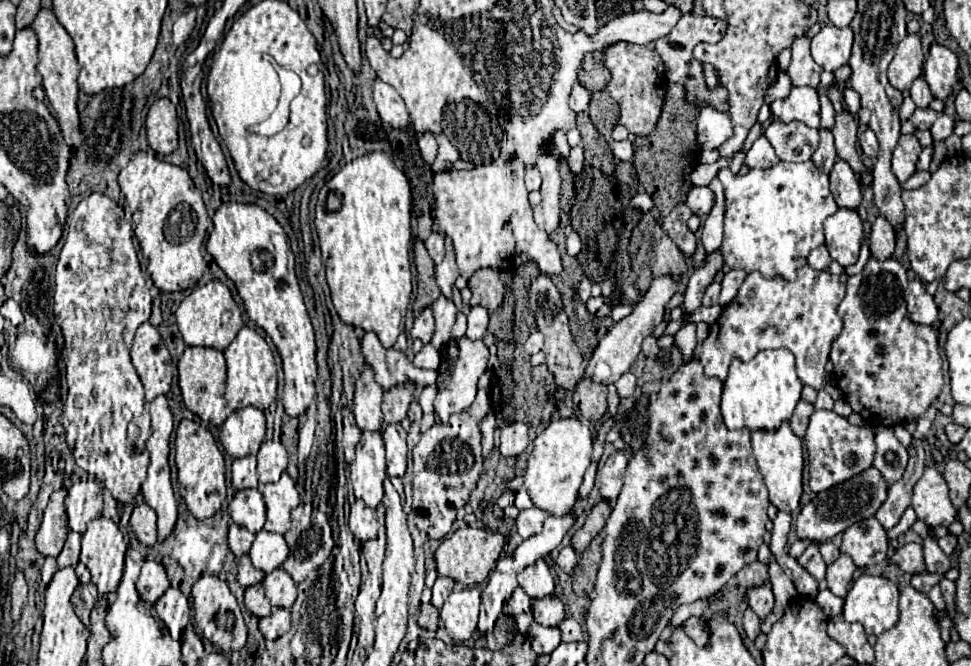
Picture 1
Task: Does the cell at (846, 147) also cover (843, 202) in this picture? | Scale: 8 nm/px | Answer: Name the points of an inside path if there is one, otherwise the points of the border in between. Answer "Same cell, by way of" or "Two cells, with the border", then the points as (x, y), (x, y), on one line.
Two cells, with the border (839, 159), (848, 162), (850, 168), (852, 168), (852, 170), (856, 173), (856, 176), (861, 180), (861, 183)

